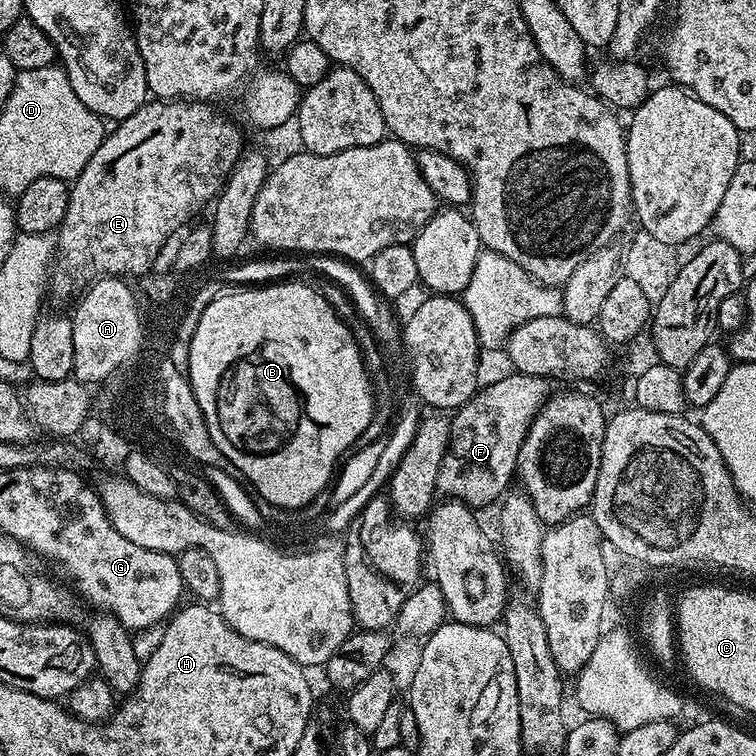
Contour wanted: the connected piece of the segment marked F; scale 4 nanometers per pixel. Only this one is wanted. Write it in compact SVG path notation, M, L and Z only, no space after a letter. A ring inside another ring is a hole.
M515 370L509 373L509 376L504 376L493 384L485 383L461 408L455 409L450 420L452 441L448 443L448 453L446 458L442 458L442 466L438 470L436 490L441 497L455 498L473 510L481 510L480 508L494 502L496 504L509 491L508 483L511 480L513 483L516 476L518 450L526 438L532 420L540 413L540 408L550 395L549 381L545 377L527 376Z

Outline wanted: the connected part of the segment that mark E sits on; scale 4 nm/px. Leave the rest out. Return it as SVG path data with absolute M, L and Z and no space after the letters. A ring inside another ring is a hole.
M157 99L155 102L146 102L134 114L130 114L124 120L115 125L116 128L105 135L104 141L94 150L94 158L86 162L86 166L75 180L71 181L70 191L68 193L68 209L64 215L64 221L60 224L58 231L55 233L56 254L54 263L50 269L50 288L56 291L60 296L68 296L71 292L79 293L88 287L93 278L105 276L115 276L117 278L139 278L153 267L156 255L160 252L160 247L175 234L179 233L185 227L184 223L203 206L204 203L211 201L213 197L223 188L225 180L236 167L236 163L242 155L240 148L240 132L224 116L219 116L215 112L213 105L208 102L198 100L162 100Z

